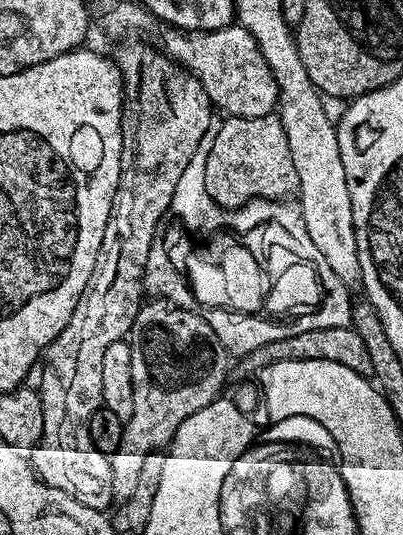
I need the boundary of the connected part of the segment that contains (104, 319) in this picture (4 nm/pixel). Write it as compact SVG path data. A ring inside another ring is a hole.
M128 40L123 43L125 45L117 54L114 54L116 67L120 70L120 75L124 81L124 108L120 112L120 123L122 124L122 156L120 157L120 183L116 189L116 195L112 201L112 211L108 217L106 224L106 232L102 236L102 248L98 252L98 260L94 264L94 272L90 276L90 280L86 284L86 288L82 292L82 296L78 300L78 304L74 308L74 316L70 316L70 324L66 324L66 328L62 328L62 332L55 338L47 350L42 355L42 367L44 371L40 374L40 386L38 385L38 393L42 400L42 416L44 417L44 431L39 442L36 443L30 454L30 461L33 470L36 471L45 484L58 488L62 492L66 492L70 496L74 496L78 500L82 500L82 504L86 504L95 510L107 511L113 505L112 500L112 481L110 480L110 464L108 463L109 455L99 454L95 450L94 444L90 440L90 432L88 431L88 421L90 416L96 409L102 406L100 397L102 396L102 355L106 353L106 348L110 348L110 344L121 341L131 331L134 320L138 316L142 305L142 299L145 297L144 291L144 269L146 268L147 256L150 254L152 241L157 239L158 232L156 229L160 226L160 221L167 215L170 210L171 197L174 196L174 188L177 187L178 180L182 177L182 172L186 171L187 165L192 161L194 152L198 144L201 143L202 136L205 135L207 128L214 123L214 107L206 92L203 90L202 84L197 80L195 75L188 73L182 66L177 65L161 52L155 45L147 46L146 43L140 42L144 40Z

